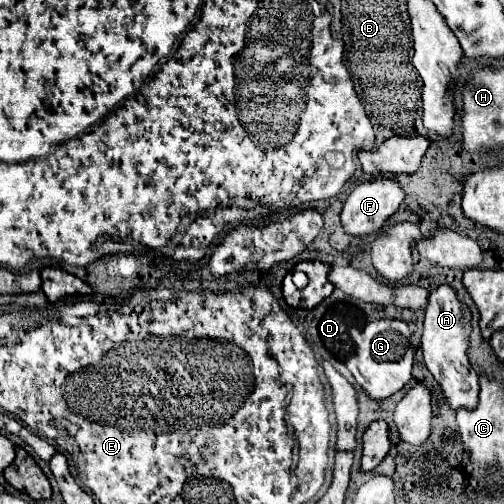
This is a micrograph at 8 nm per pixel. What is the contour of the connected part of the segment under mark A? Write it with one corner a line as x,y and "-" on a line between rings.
440,284
428,296
426,304
426,320
422,334
422,352
424,362
436,382
442,386
448,404
458,410
460,406
472,408
478,400
478,374
468,360
468,344
472,332
472,316
466,304
460,302
456,290
450,284

